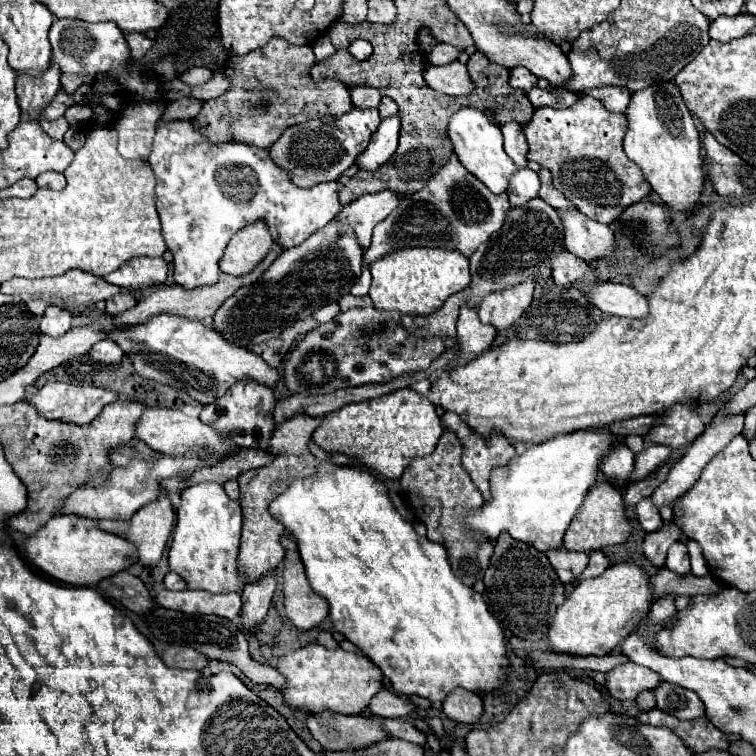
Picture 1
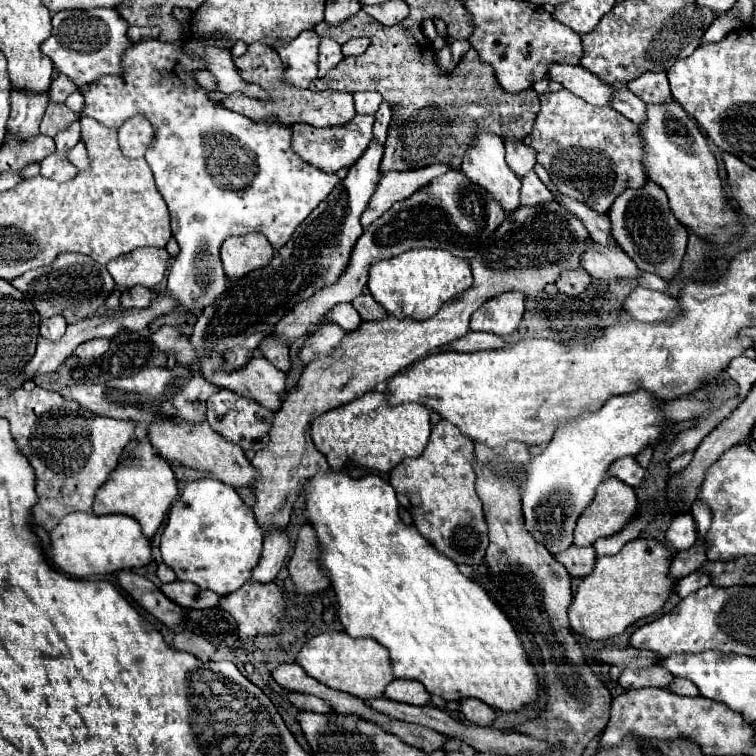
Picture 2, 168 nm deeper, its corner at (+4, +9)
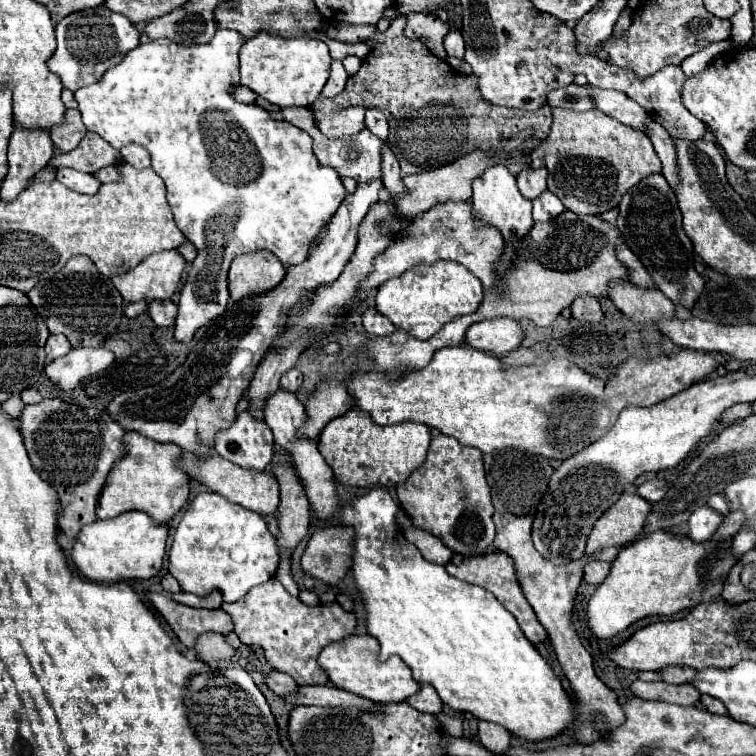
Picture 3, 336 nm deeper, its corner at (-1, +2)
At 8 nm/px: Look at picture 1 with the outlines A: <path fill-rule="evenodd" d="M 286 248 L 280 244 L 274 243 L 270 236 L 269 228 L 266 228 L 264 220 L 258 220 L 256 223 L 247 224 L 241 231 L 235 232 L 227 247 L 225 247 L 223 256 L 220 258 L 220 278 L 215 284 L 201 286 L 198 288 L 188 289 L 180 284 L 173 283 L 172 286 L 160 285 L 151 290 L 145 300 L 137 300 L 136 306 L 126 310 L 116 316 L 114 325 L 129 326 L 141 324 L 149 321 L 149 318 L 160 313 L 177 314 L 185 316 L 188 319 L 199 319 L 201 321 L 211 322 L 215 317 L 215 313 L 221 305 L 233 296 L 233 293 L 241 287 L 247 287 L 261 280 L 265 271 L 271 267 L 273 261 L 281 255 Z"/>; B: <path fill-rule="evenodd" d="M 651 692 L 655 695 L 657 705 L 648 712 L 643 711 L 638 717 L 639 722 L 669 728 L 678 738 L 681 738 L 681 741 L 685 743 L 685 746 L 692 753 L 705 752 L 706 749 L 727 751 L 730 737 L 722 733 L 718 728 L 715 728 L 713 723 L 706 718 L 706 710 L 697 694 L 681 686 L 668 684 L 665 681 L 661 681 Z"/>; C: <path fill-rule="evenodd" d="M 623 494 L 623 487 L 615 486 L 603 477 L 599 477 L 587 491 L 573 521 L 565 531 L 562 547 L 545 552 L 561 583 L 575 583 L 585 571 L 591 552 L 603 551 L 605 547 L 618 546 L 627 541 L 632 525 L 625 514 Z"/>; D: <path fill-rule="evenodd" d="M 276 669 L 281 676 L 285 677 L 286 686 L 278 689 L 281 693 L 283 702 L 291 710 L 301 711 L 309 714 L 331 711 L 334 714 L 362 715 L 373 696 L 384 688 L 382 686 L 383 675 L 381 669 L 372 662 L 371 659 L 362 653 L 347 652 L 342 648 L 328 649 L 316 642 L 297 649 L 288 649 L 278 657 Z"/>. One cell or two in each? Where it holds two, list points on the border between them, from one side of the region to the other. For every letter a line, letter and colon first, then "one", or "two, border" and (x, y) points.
A: two, border (274, 243), (268, 252), (247, 273), (237, 276), (224, 272), (220, 273)
B: two, border (656, 707), (680, 719), (705, 717)
C: two, border (561, 547), (575, 551), (589, 553)
D: one

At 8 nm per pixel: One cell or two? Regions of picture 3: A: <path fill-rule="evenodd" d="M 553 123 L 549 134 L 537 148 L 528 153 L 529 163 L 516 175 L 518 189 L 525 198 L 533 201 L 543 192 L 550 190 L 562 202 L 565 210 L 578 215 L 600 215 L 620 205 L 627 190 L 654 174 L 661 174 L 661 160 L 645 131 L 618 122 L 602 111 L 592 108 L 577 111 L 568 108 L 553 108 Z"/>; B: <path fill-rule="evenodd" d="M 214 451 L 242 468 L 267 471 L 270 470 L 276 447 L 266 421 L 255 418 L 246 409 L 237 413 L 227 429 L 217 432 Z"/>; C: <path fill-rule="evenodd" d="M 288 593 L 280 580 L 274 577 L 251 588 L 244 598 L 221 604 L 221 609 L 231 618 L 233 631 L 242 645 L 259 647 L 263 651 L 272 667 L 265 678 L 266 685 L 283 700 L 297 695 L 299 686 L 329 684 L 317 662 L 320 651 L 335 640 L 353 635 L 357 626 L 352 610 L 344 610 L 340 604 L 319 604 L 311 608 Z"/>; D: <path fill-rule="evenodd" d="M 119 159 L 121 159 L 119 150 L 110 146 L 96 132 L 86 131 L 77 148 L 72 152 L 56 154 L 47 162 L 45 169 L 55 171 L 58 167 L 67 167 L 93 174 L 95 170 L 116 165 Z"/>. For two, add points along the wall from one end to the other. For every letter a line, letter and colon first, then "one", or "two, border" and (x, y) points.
A: two, border (528, 164), (533, 167), (544, 166), (546, 168), (547, 189)
B: one
C: two, border (272, 669), (275, 668), (287, 673), (299, 685)
D: one

